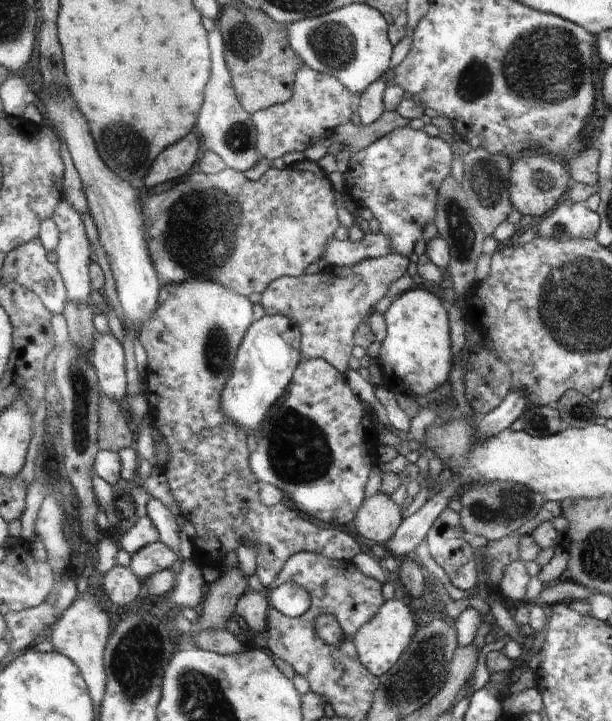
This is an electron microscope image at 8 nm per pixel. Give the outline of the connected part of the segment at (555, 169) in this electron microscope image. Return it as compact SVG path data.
M542 152L528 156L526 153L517 155L516 162L512 167L512 186L511 198L512 204L520 214L530 214L537 220L544 218L546 212L555 210L556 202L560 200L560 196L566 192L566 184L568 184L568 172L566 168L548 158L548 154Z

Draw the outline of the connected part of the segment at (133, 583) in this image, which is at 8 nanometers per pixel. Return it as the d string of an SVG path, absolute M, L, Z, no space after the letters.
M116 565L103 580L104 590L120 608L128 606L140 594L142 581L130 567Z

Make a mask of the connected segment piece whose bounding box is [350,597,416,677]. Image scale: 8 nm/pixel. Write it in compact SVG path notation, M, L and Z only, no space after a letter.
M400 597L388 600L383 604L382 610L374 619L360 627L350 642L358 649L359 659L371 671L374 676L386 675L396 663L400 656L407 650L414 638L414 616L408 610L406 604L400 602Z

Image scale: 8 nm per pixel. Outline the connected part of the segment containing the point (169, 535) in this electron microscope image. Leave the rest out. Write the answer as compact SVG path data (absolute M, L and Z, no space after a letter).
M152 498L148 501L146 514L156 526L159 540L166 544L172 552L179 554L178 523L172 516L172 512L160 500Z

